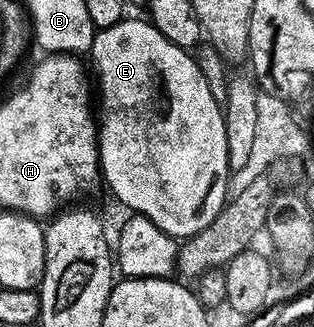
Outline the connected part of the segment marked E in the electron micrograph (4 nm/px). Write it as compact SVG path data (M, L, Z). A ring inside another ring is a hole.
M124 18L119 23L100 28L95 33L95 41L89 53L89 59L95 63L95 72L99 75L99 88L97 84L97 100L103 103L103 117L97 120L97 131L99 134L99 167L101 169L102 183L111 187L111 192L129 208L132 213L139 213L149 218L168 235L174 238L188 238L205 230L207 226L224 208L228 202L227 182L229 169L227 167L227 121L224 109L213 102L213 94L209 94L209 86L205 78L201 78L201 70L197 70L197 62L194 55L186 48L178 48L169 38L160 34L146 19L130 20Z

